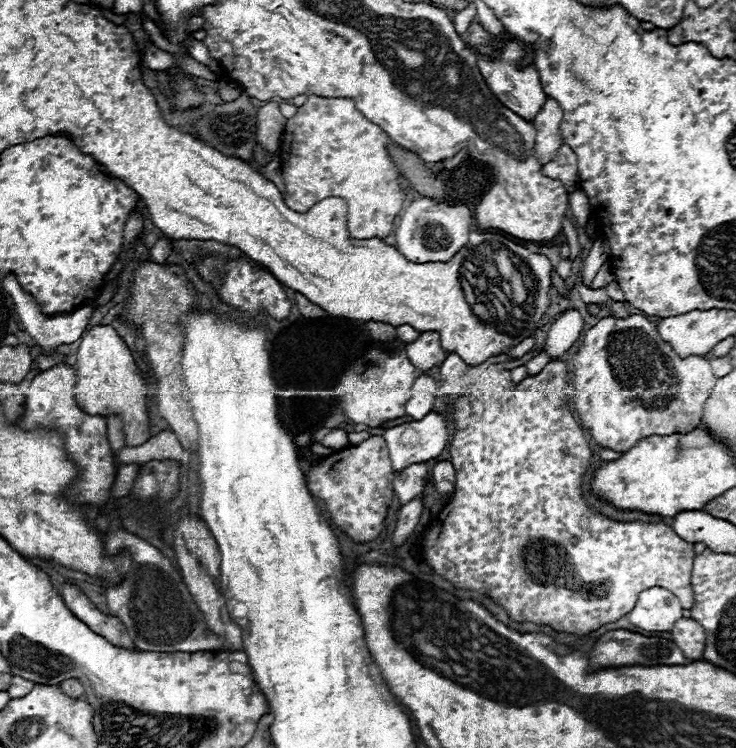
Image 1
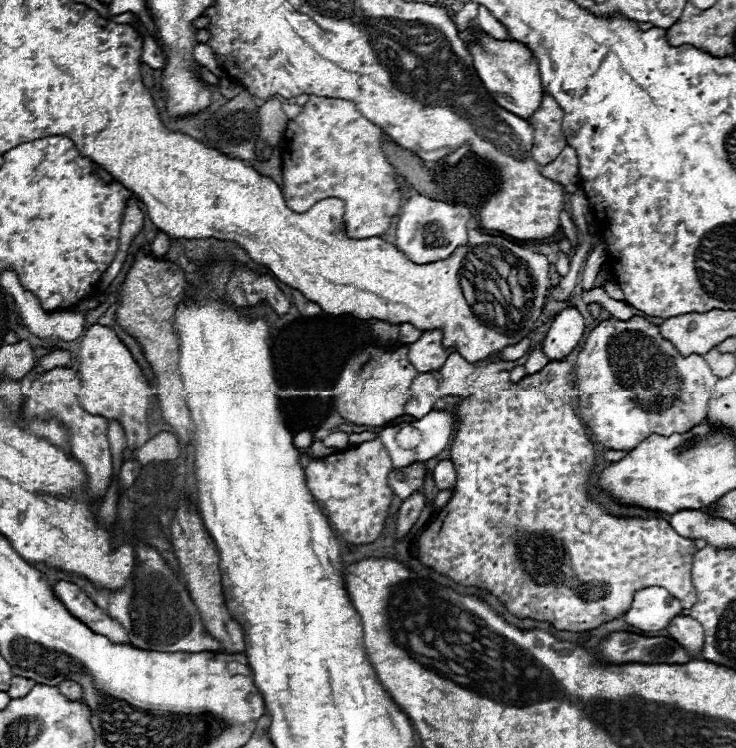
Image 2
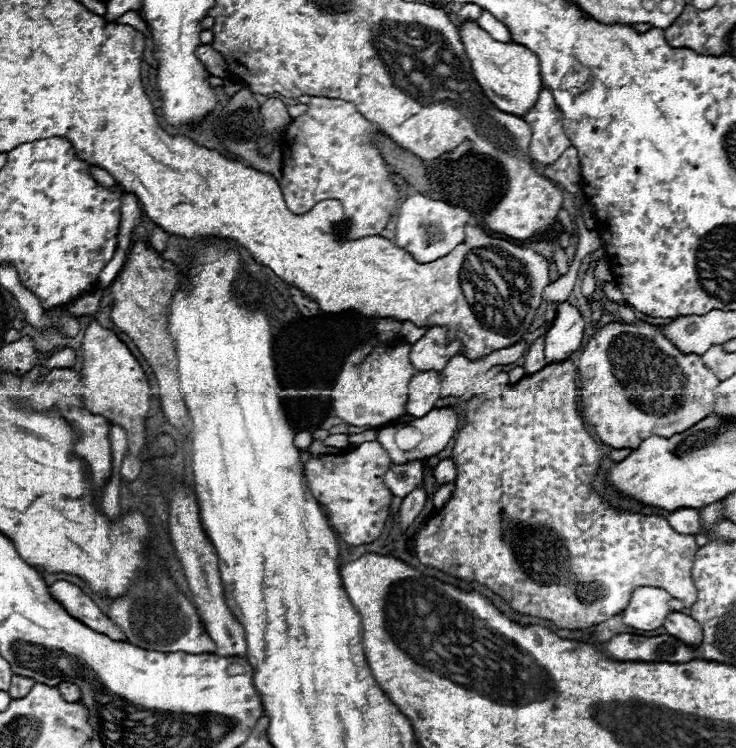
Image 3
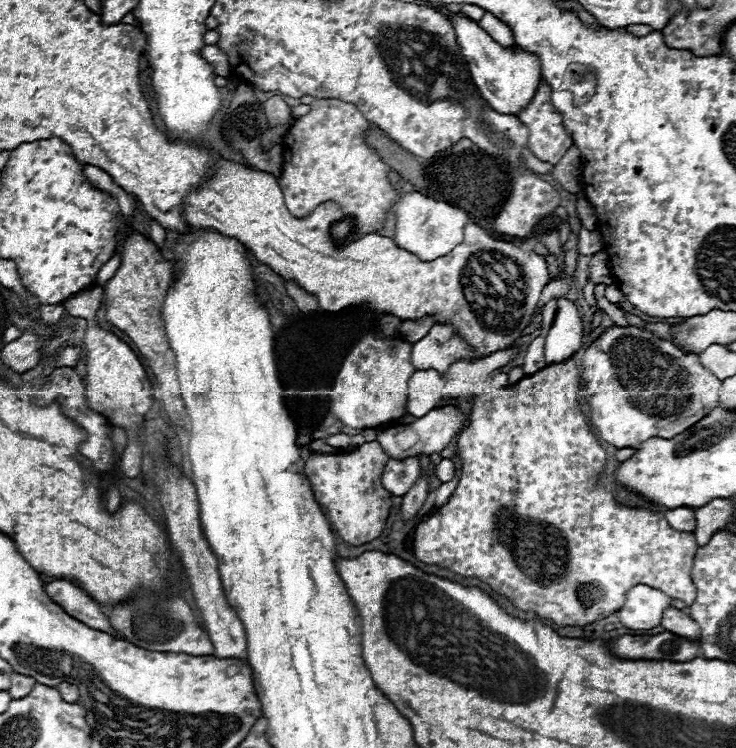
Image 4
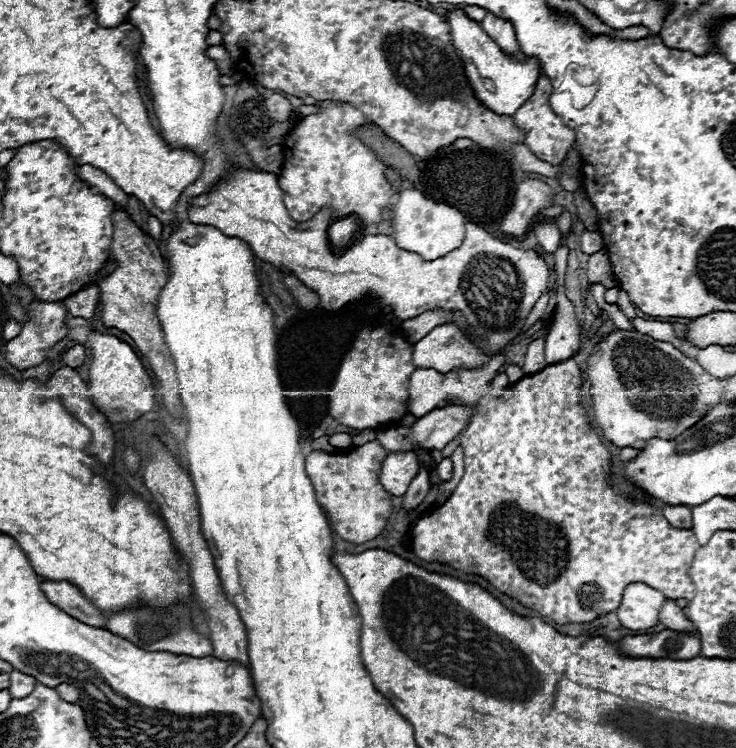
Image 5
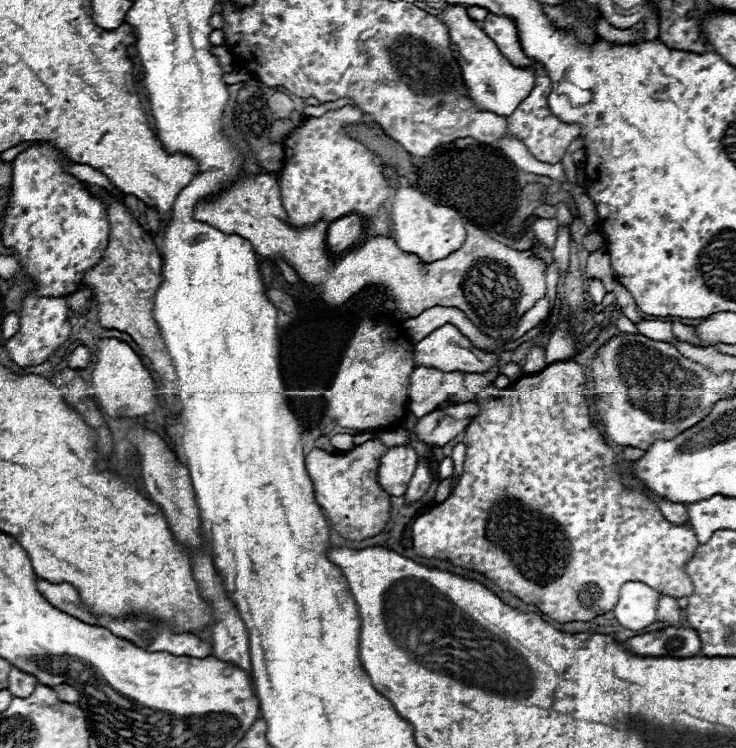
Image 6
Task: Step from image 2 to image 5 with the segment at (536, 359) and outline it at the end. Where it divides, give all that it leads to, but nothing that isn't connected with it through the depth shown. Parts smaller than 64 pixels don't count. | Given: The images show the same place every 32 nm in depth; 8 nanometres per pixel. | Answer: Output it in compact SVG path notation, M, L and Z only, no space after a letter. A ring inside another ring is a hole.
M538 338L534 340L530 346L528 346L528 354L526 354L526 360L522 364L524 372L526 374L534 374L534 372L540 372L542 368L546 368L546 360L544 360L544 340Z

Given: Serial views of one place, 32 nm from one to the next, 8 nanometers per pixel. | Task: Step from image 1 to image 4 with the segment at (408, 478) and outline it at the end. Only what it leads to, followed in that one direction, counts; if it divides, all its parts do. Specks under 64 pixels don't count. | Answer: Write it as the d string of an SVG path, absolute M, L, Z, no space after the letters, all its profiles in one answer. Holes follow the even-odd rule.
M417 457L404 460L389 458L382 474L382 486L394 496L404 496L421 474L422 468Z

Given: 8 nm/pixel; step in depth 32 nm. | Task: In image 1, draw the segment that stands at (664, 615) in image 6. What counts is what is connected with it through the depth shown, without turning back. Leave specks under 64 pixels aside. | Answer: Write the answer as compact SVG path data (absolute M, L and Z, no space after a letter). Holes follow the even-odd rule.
M692 618L676 620L670 634L674 642L682 648L684 656L688 656L690 660L702 660L702 652L706 646L706 634L704 634L704 628L696 620Z

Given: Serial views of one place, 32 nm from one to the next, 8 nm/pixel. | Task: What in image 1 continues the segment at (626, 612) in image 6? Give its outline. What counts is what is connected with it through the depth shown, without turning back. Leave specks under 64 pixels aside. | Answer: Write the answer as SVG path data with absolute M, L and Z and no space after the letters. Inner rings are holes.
M654 586L648 590L642 590L638 594L638 600L632 608L632 612L626 614L626 618L648 632L662 632L670 630L678 618L684 616L684 610L674 594L668 590Z

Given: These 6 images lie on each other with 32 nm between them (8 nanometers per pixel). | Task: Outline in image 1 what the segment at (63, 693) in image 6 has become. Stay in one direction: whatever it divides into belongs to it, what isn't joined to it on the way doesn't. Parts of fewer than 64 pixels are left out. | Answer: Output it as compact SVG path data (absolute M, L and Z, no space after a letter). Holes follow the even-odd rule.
M64 680L60 684L60 690L70 696L70 698L82 698L84 696L84 686L78 680Z

